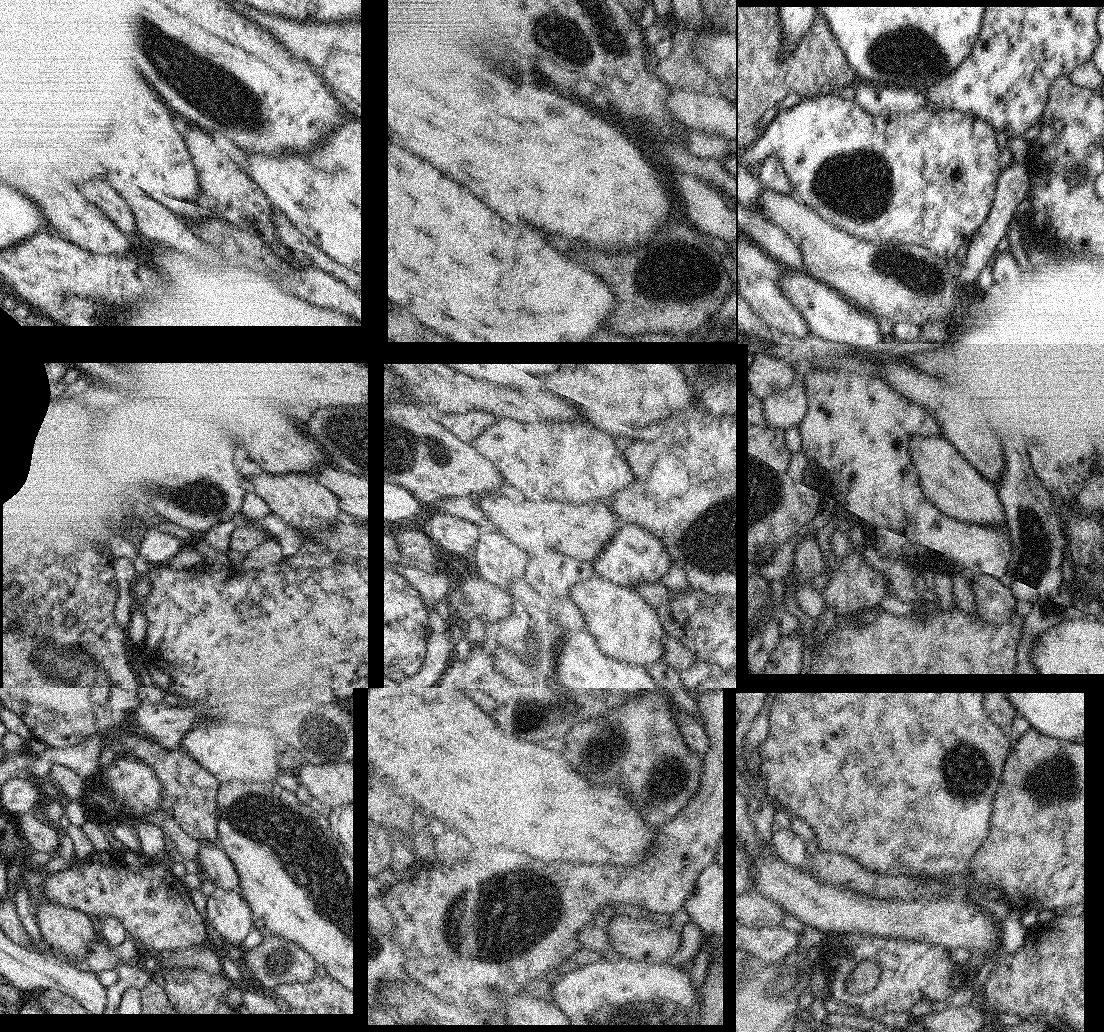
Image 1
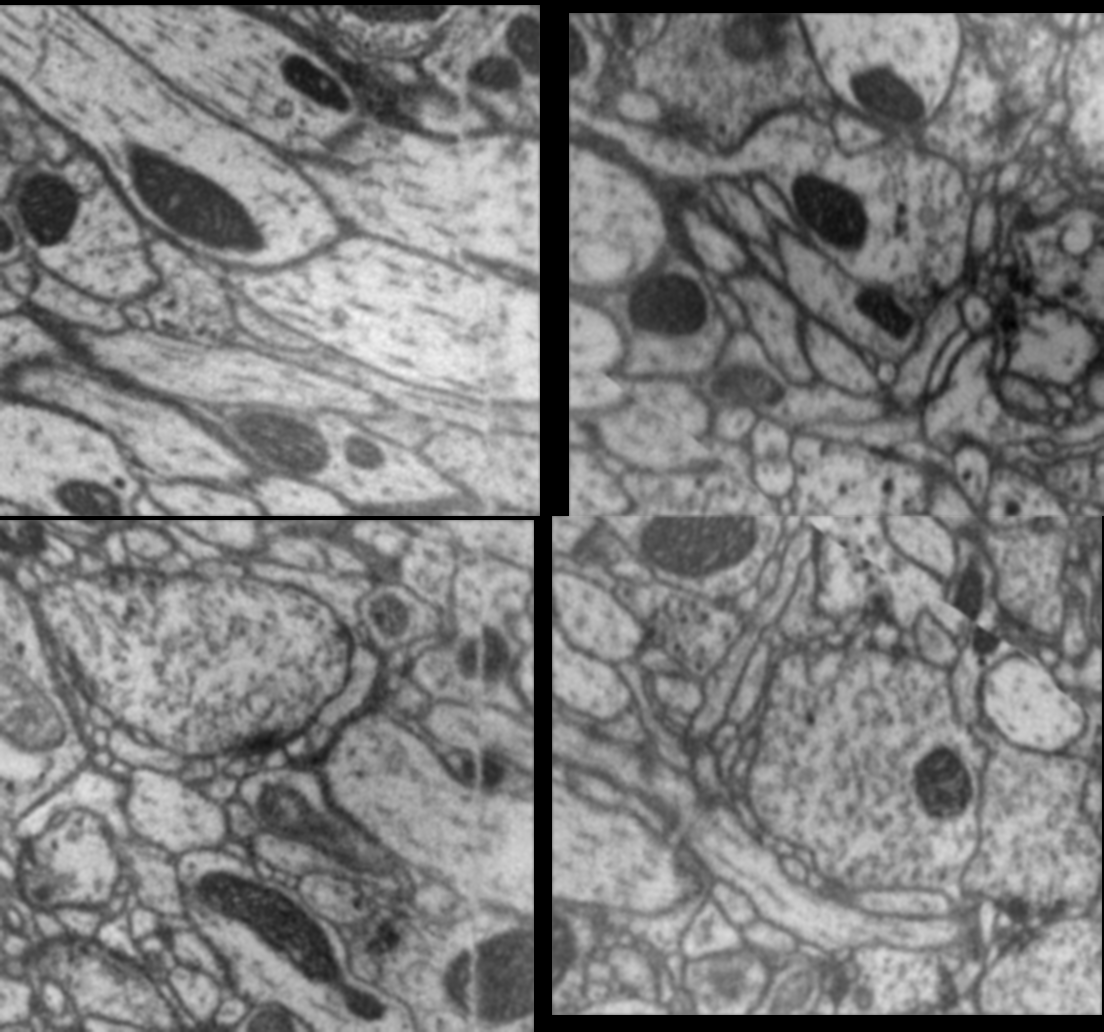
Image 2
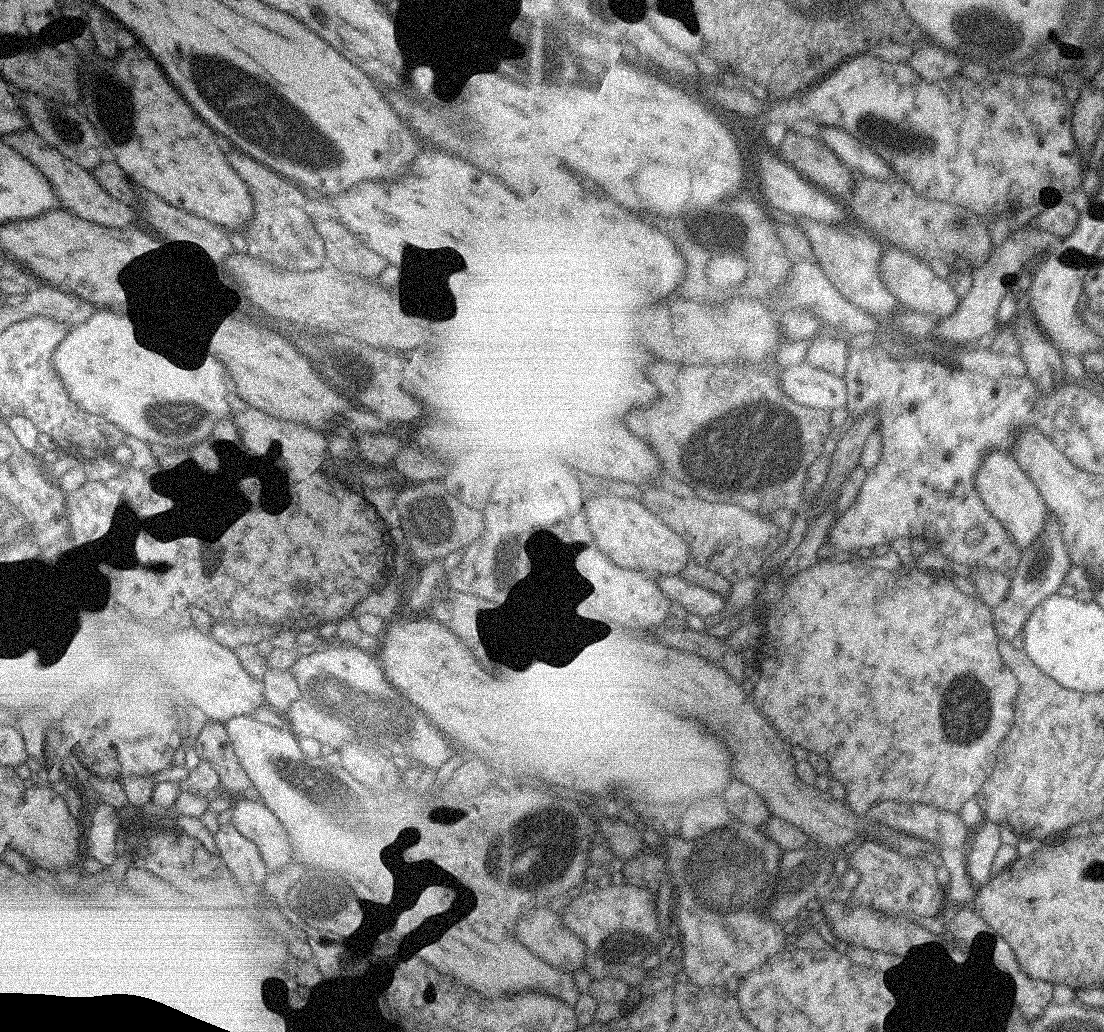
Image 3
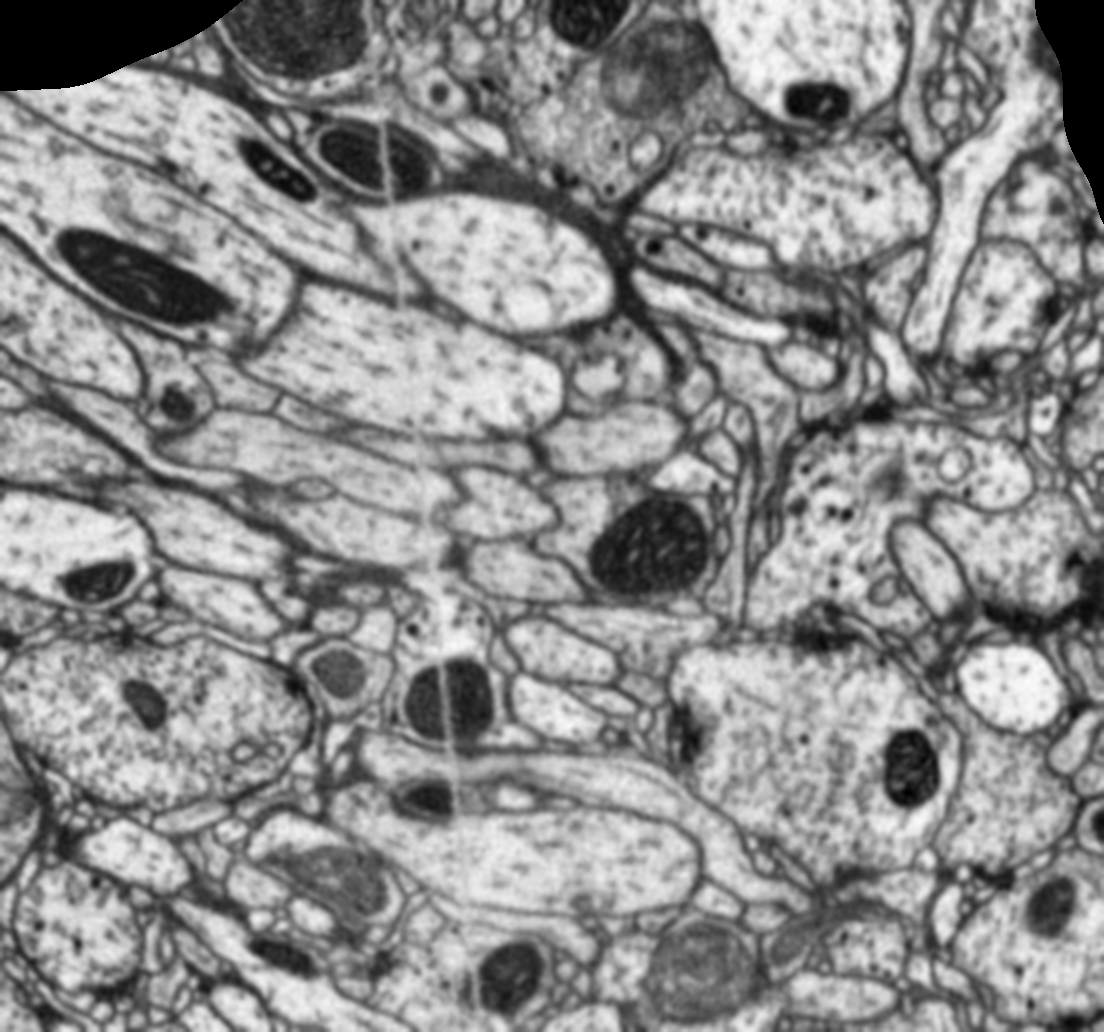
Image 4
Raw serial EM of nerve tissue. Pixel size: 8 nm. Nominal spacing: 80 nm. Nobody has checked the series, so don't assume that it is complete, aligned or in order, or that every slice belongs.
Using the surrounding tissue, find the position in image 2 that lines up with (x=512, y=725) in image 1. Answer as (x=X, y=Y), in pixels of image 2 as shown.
(x=482, y=776)

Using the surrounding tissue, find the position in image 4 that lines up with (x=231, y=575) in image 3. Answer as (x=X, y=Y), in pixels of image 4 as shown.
(x=158, y=761)

